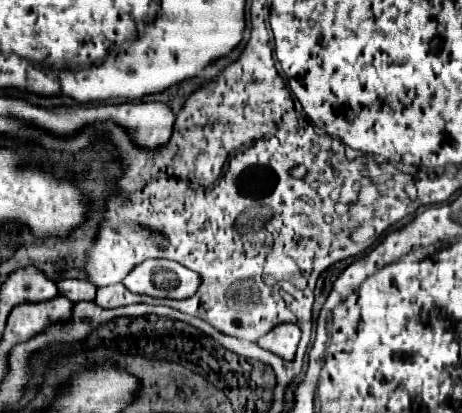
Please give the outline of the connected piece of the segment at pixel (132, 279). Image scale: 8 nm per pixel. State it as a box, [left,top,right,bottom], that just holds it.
[122,260,202,300]

